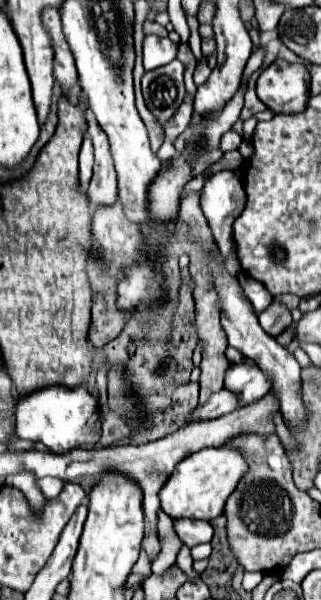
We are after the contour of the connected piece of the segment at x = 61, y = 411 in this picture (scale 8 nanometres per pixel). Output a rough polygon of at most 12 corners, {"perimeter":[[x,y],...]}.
{"perimeter":[[46,386],[16,402],[16,432],[52,452],[98,444],[98,402]]}

